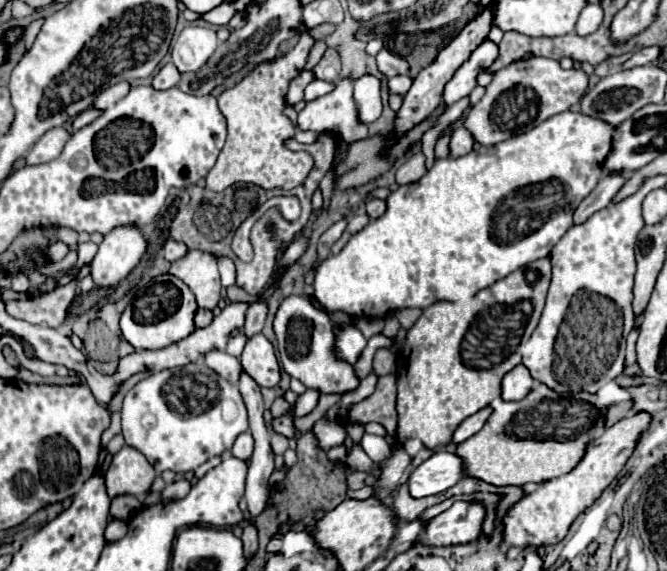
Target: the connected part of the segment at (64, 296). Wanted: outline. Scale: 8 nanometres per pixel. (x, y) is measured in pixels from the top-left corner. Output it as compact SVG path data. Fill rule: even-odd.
M77 282L59 286L57 290L45 296L33 296L27 300L11 300L5 304L5 310L13 318L27 320L31 324L45 324L49 328L61 328L67 320L69 306L75 298Z

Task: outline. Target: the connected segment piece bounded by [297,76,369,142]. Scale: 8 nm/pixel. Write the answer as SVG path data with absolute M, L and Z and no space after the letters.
M351 76L339 78L331 94L307 102L307 106L299 112L297 126L301 130L313 130L319 134L333 132L347 142L369 138L367 126L357 122L357 108L351 94L353 78Z

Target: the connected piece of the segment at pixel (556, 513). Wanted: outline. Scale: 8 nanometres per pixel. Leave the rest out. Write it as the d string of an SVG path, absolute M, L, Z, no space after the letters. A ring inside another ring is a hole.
M645 412L619 420L615 426L607 428L601 438L593 440L593 444L589 442L585 456L569 474L543 482L533 492L525 494L519 502L515 502L503 516L503 544L525 548L525 546L551 546L561 542L573 520L587 506L591 506L599 498L599 494L613 482L613 478L621 472L621 468L625 466L627 458L631 456L637 444L637 438L649 426L649 422L651 416Z

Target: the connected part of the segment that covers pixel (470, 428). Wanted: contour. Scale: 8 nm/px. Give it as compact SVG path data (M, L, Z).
M491 406L479 410L479 412L475 412L473 416L469 416L467 420L463 420L463 422L459 424L459 428L455 430L455 434L453 434L453 444L461 444L463 440L467 440L467 438L471 438L473 434L477 434L477 432L483 428L483 424L487 422L489 414L491 414Z

